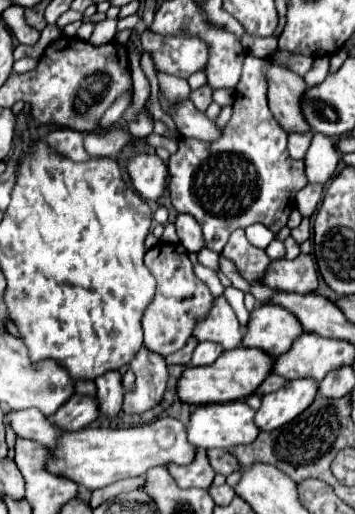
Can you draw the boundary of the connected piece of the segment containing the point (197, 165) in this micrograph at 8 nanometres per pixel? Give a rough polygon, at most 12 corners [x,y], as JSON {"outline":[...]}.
{"outline":[[274,57],[244,59],[220,141],[182,137],[172,205],[206,247],[278,233],[308,183],[268,109]]}

